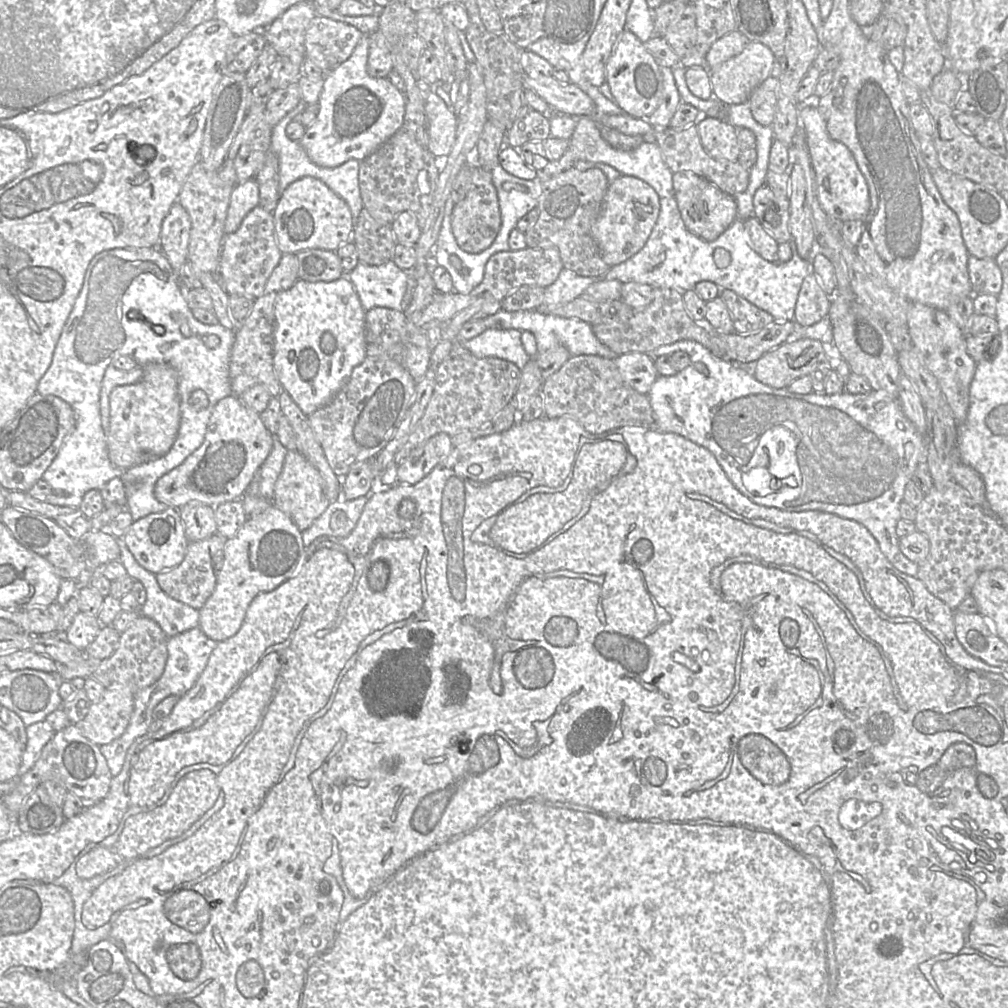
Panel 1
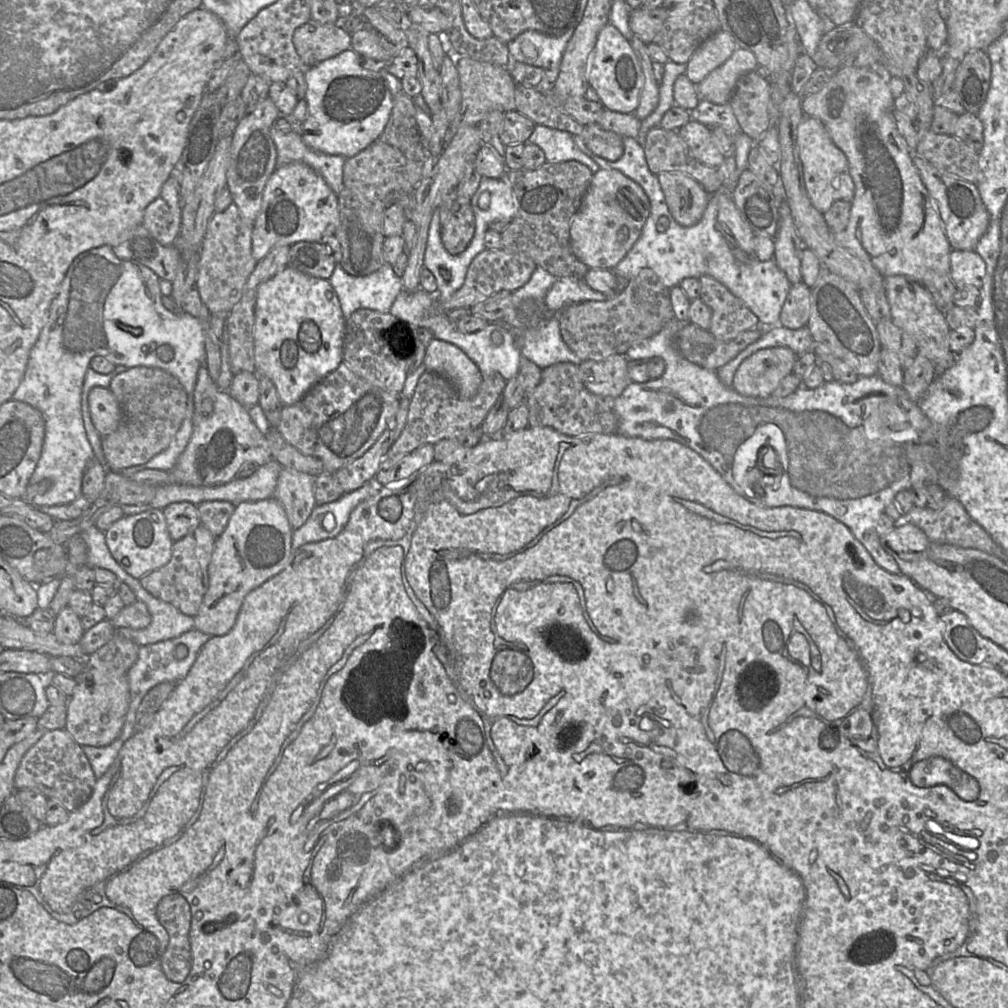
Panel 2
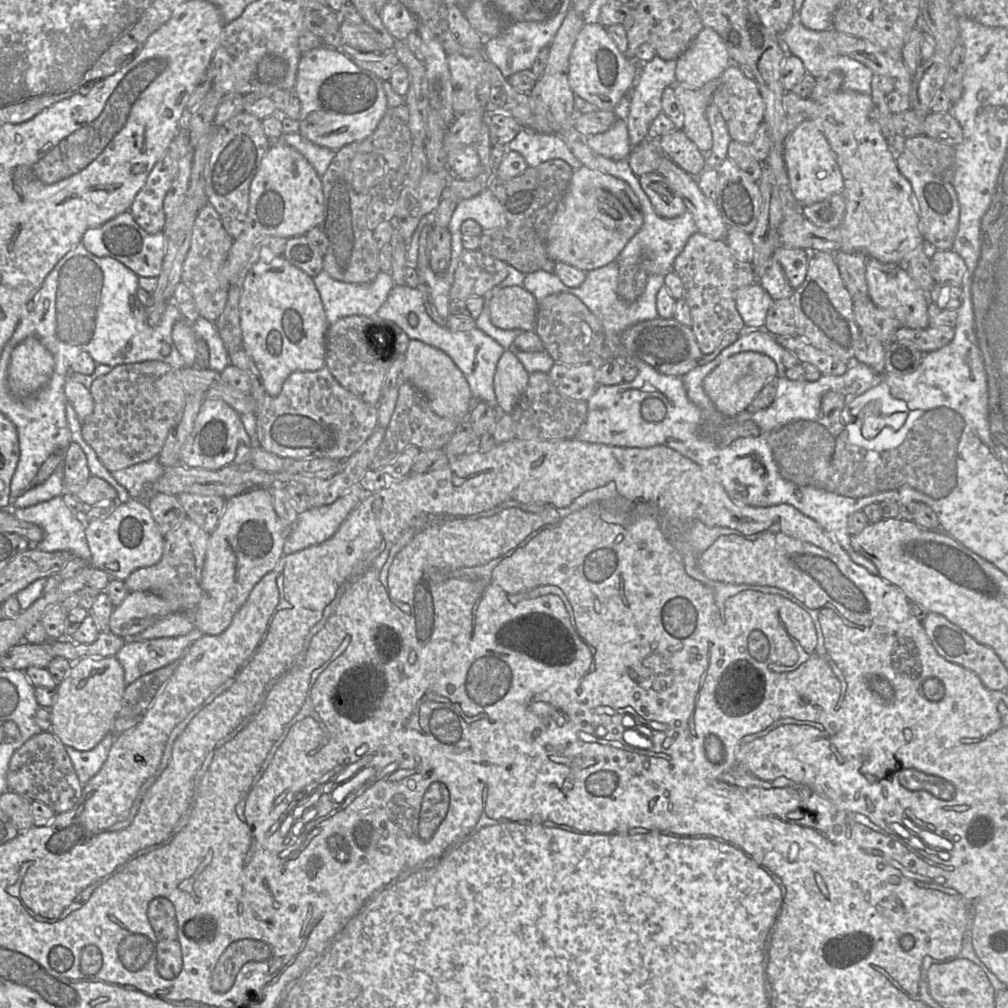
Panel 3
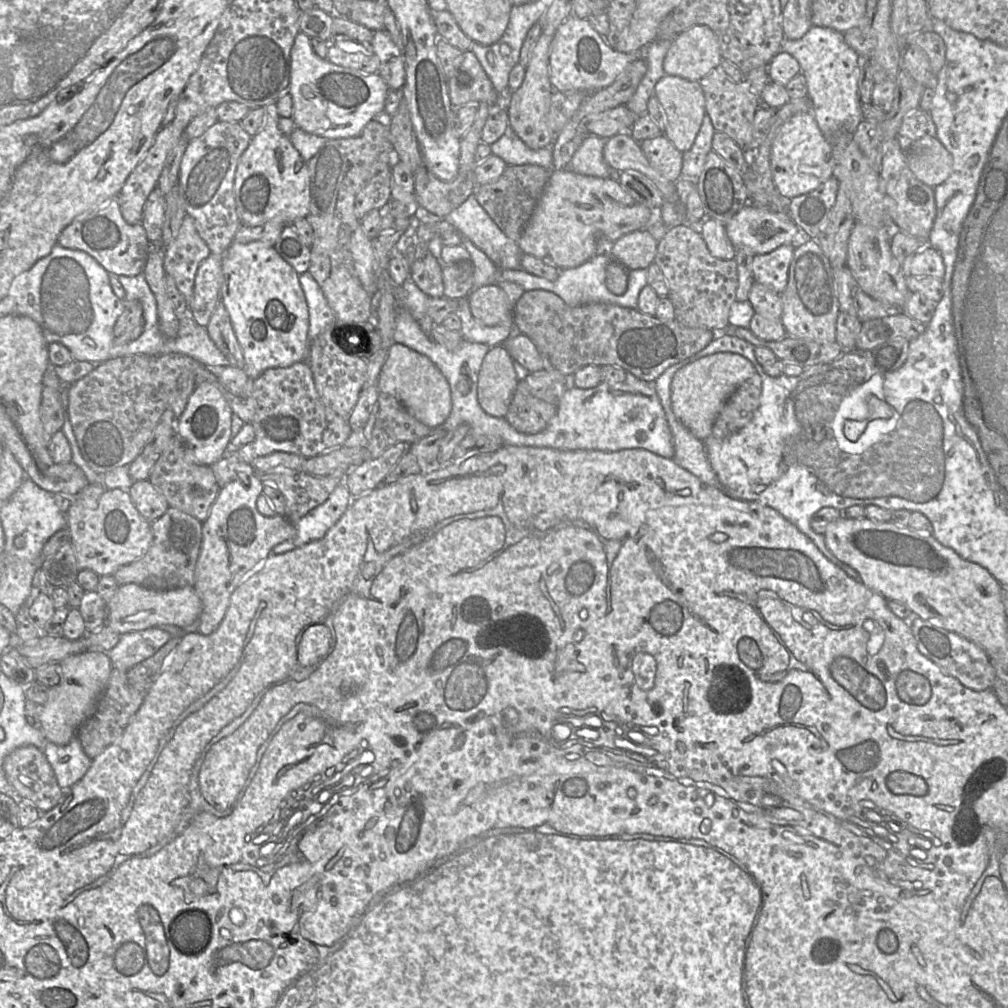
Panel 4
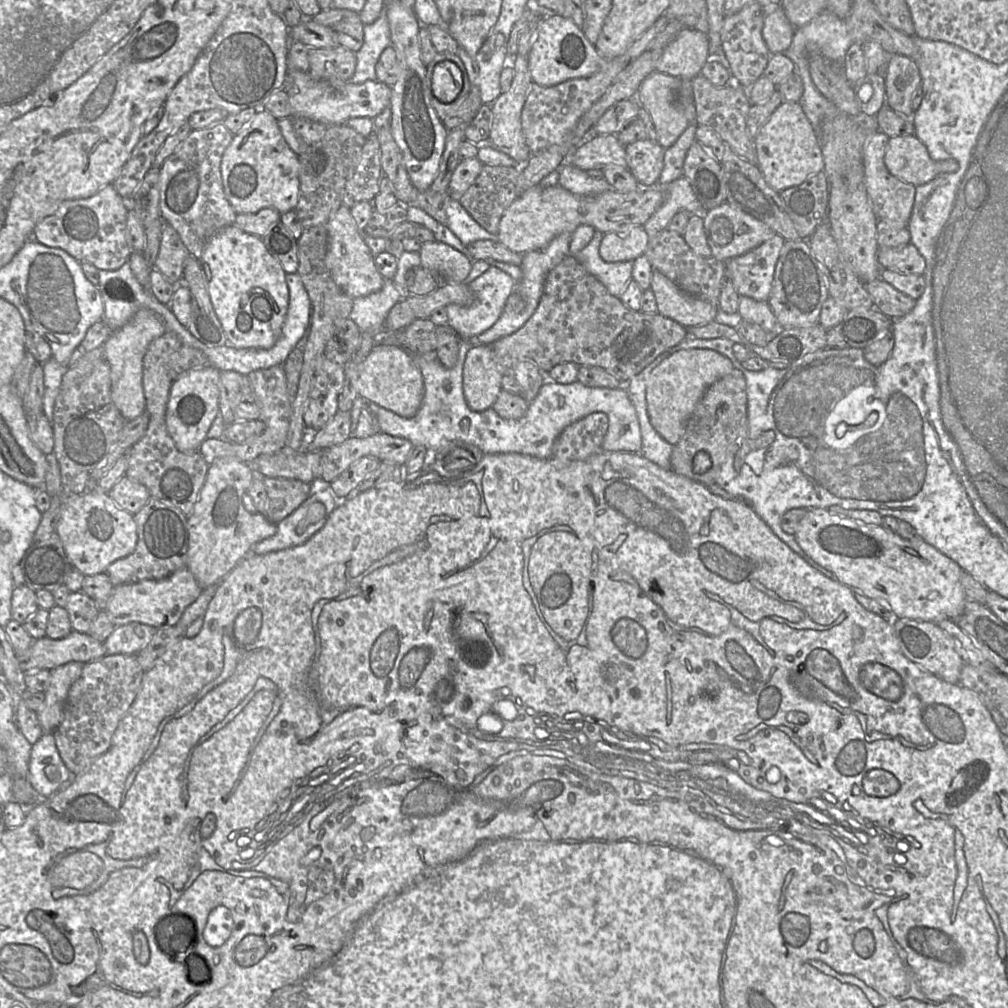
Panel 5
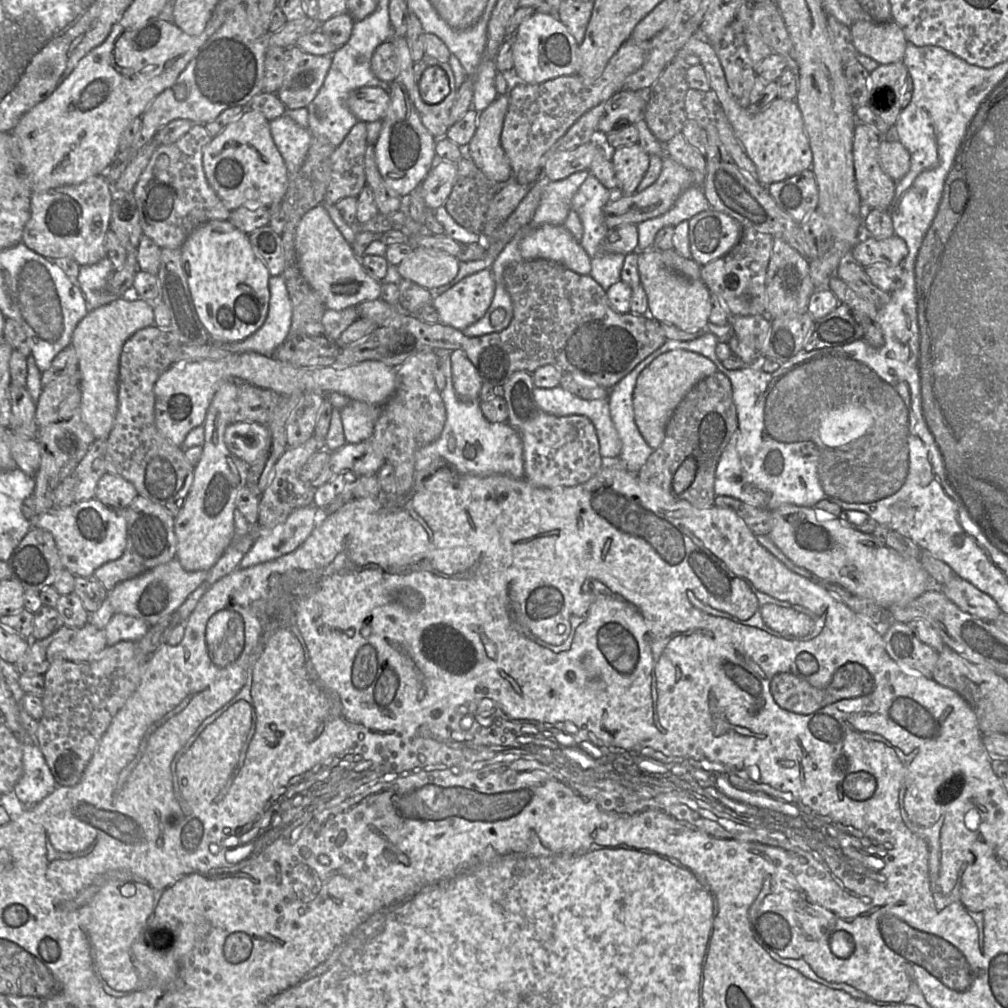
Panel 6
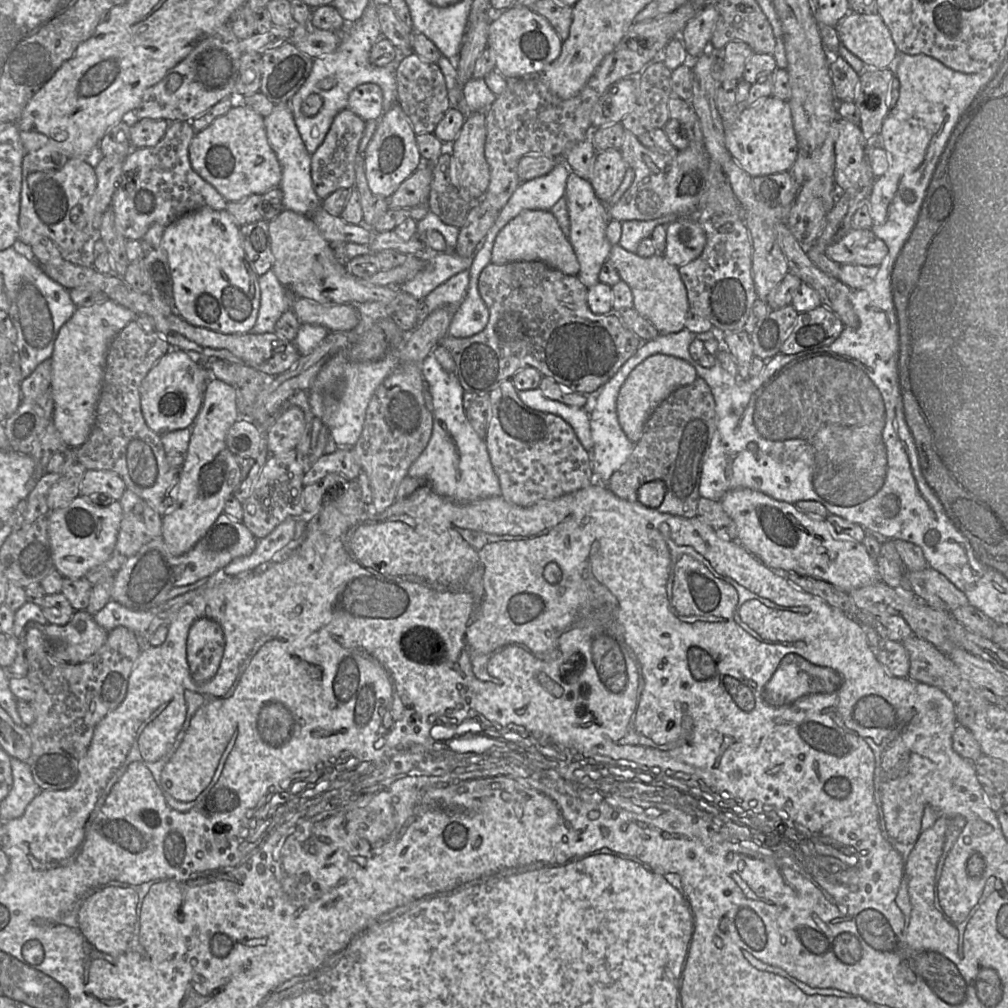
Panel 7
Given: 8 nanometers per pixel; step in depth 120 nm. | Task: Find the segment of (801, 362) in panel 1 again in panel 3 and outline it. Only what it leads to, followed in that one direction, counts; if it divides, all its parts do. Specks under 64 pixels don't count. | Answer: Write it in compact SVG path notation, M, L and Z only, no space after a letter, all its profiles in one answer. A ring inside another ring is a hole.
M741 352L729 357L710 372L703 380L703 389L717 411L734 417L746 410L763 387L777 375L777 364L769 356L757 352Z

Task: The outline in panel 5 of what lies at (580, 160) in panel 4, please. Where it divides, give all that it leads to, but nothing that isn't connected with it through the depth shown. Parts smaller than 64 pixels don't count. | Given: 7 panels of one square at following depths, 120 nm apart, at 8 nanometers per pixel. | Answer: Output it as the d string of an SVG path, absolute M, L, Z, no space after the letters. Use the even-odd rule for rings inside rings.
M564 164L558 170L558 185L579 195L596 195L611 189L604 179L593 177L587 170L580 169L572 164Z

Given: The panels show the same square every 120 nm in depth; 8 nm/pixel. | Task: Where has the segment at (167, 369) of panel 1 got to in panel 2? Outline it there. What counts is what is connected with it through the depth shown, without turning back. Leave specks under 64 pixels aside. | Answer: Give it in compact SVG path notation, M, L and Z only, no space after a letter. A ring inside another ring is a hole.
M94 387L88 394L92 423L103 437L115 431L123 420L123 411L115 395L106 387Z

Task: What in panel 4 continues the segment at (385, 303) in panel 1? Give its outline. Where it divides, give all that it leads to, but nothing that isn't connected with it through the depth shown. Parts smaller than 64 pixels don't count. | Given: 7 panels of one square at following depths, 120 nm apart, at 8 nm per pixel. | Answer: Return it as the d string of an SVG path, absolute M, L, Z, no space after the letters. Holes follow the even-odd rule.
M309 272L299 275L299 282L304 291L309 311L309 340L312 341L330 323L335 314L329 306L319 284Z

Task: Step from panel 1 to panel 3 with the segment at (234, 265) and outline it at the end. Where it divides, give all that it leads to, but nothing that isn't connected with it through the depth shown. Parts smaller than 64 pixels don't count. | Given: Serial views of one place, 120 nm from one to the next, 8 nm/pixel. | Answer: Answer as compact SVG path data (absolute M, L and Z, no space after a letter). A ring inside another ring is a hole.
M207 204L196 217L191 245L183 263L181 282L190 290L200 317L215 322L222 314L229 293L229 283L222 273L234 239L226 232L220 216L213 206Z

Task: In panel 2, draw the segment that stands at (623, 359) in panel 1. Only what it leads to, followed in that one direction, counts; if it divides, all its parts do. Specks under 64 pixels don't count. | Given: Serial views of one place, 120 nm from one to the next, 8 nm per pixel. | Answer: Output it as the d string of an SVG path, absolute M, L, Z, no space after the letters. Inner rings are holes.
M614 355L603 361L582 361L579 369L585 387L595 395L620 396L631 384L629 361L625 355Z

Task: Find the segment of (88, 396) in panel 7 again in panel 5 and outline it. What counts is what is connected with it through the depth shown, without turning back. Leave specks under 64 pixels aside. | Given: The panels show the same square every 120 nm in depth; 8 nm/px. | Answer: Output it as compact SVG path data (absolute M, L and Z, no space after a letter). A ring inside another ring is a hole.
M141 308L125 325L114 331L101 347L110 367L112 401L127 421L132 421L145 412L143 358L149 344L165 332L161 319L151 310Z

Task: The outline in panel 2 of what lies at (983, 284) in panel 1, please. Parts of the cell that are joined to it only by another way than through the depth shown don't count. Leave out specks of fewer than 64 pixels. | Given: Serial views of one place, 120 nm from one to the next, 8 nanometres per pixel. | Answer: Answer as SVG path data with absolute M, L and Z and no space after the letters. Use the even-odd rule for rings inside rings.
M951 251L949 277L957 288L973 286L980 289L985 276L985 263L975 252Z

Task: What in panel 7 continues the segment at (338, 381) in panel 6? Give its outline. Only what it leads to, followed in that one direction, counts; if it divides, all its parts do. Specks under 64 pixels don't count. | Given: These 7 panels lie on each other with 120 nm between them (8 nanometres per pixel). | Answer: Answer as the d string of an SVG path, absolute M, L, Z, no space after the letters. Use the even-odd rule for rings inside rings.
M171 346L170 351L152 367L140 385L141 411L147 426L159 435L191 427L201 409L206 384L212 378L201 360L188 351Z

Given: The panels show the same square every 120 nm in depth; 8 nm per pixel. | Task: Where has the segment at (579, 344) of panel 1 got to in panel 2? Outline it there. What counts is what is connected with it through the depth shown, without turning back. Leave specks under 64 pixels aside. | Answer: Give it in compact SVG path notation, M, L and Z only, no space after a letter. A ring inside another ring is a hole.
M556 313L537 327L529 329L509 329L514 337L523 336L525 345L520 350L523 357L533 362L541 369L552 365L571 362L582 362L563 341L560 333L560 323Z

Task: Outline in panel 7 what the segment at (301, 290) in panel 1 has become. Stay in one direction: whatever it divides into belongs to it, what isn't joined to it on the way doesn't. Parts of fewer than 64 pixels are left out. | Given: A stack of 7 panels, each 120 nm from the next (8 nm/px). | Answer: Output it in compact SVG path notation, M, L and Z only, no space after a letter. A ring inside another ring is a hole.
M197 209L188 212L175 221L173 221L168 226L164 227L164 232L162 236L162 246L167 252L168 262L171 269L171 274L173 278L173 297L175 304L176 314L185 320L187 323L206 328L215 332L222 334L245 334L252 330L255 322L257 320L259 307L260 307L260 287L259 287L259 275L255 271L252 263L248 259L244 248L243 242L239 232L240 226L234 220L234 218L226 210L213 210L213 209Z

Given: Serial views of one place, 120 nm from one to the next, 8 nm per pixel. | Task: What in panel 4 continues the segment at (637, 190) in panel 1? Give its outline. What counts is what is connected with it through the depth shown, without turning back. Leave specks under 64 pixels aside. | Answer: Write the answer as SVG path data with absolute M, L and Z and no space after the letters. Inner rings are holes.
M571 169L555 170L518 241L525 254L561 269L580 266L597 255L600 238L611 242L630 232L646 229L654 208L630 195L617 178L578 174Z

